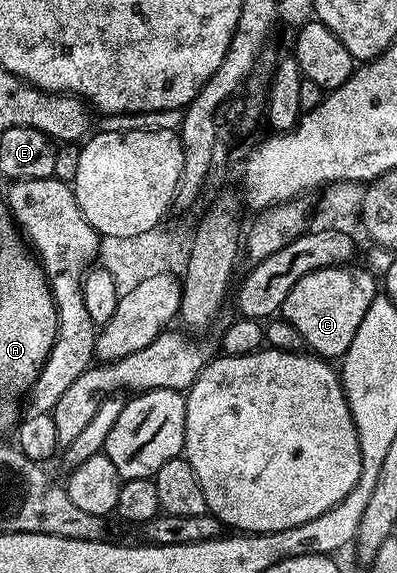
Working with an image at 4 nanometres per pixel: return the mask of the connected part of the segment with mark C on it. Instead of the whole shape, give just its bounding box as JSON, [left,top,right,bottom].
[279,265,378,360]

